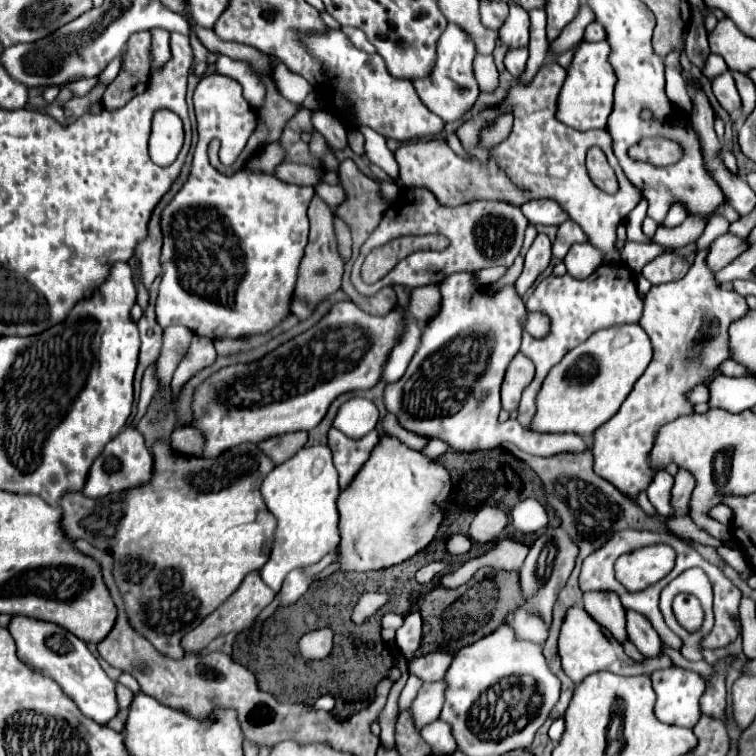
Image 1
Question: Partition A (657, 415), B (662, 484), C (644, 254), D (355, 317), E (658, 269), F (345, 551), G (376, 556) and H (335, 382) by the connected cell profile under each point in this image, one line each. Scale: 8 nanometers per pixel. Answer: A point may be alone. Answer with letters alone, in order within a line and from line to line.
A
B
C
D H
E
F G

